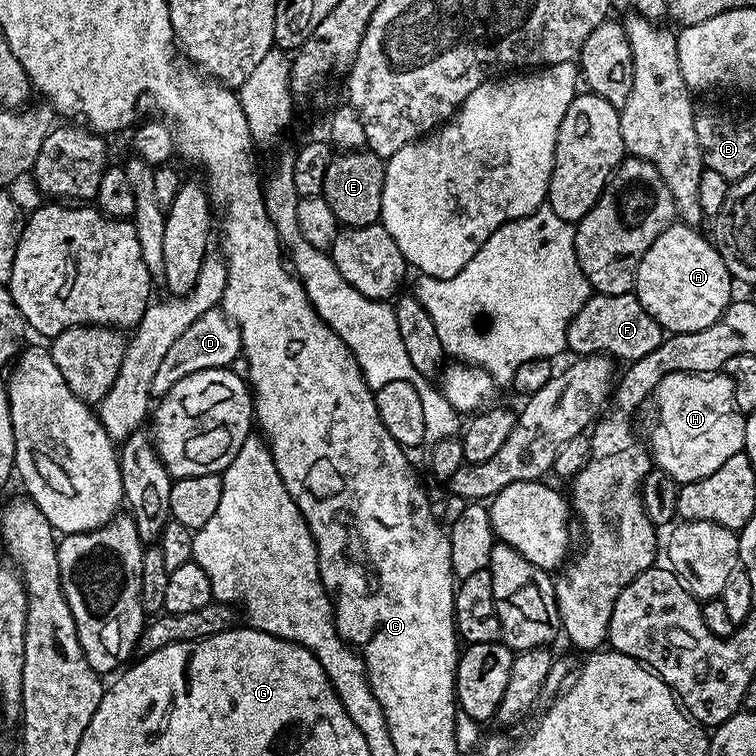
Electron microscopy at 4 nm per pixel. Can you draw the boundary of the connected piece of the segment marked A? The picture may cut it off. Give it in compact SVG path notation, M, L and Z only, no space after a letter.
M674 222L665 232L658 234L650 250L642 254L634 294L642 302L646 314L650 314L650 318L657 320L665 333L697 332L706 330L706 326L710 326L727 310L734 299L732 284L734 285L734 278L728 272L726 262L721 258L720 249L715 243L709 237L707 240L693 225Z

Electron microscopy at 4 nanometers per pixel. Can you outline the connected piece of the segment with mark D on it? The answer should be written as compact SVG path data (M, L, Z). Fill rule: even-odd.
M219 307L206 310L202 318L190 322L180 338L175 339L170 350L166 350L166 356L162 358L162 364L152 379L152 390L157 397L164 397L182 378L194 374L198 370L210 370L211 368L227 368L233 362L232 359L241 355L240 331L236 325L224 315Z

